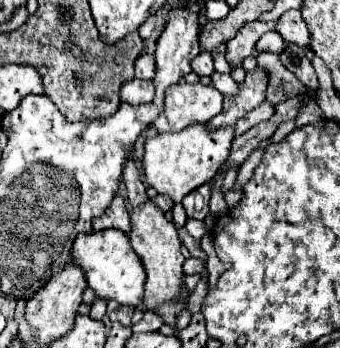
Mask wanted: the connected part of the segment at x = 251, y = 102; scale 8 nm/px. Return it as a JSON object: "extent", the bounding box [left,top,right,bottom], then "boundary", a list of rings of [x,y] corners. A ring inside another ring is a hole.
{"extent":[207,68,267,132],"boundary":[[[255,68],[253,72],[249,72],[245,82],[241,84],[241,92],[233,100],[223,102],[223,110],[213,120],[207,122],[207,130],[215,132],[219,128],[233,126],[237,118],[243,118],[249,110],[257,108],[265,100],[265,84],[267,76],[263,70]]]}

